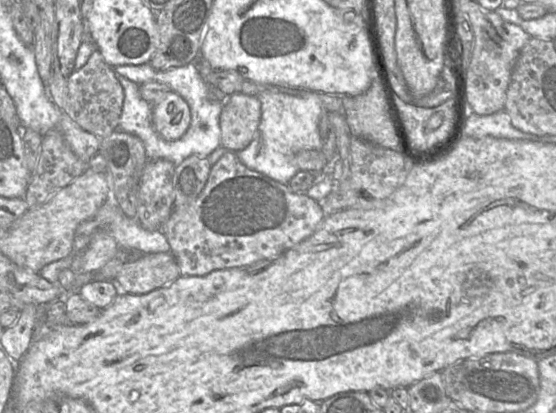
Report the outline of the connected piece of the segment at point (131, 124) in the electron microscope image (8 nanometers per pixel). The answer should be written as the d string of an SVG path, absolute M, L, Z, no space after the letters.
M116 74L124 90L122 112L118 128L137 136L139 133L150 135L152 133L152 103L144 100L139 92L139 85L124 76Z

